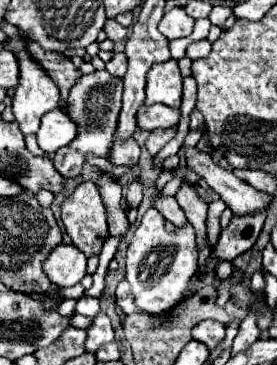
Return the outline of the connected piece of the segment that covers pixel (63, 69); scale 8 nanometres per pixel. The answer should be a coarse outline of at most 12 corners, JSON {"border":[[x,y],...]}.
{"border":[[26,40],[28,52],[60,88],[58,108],[66,112],[70,88],[82,72],[64,54]]}

